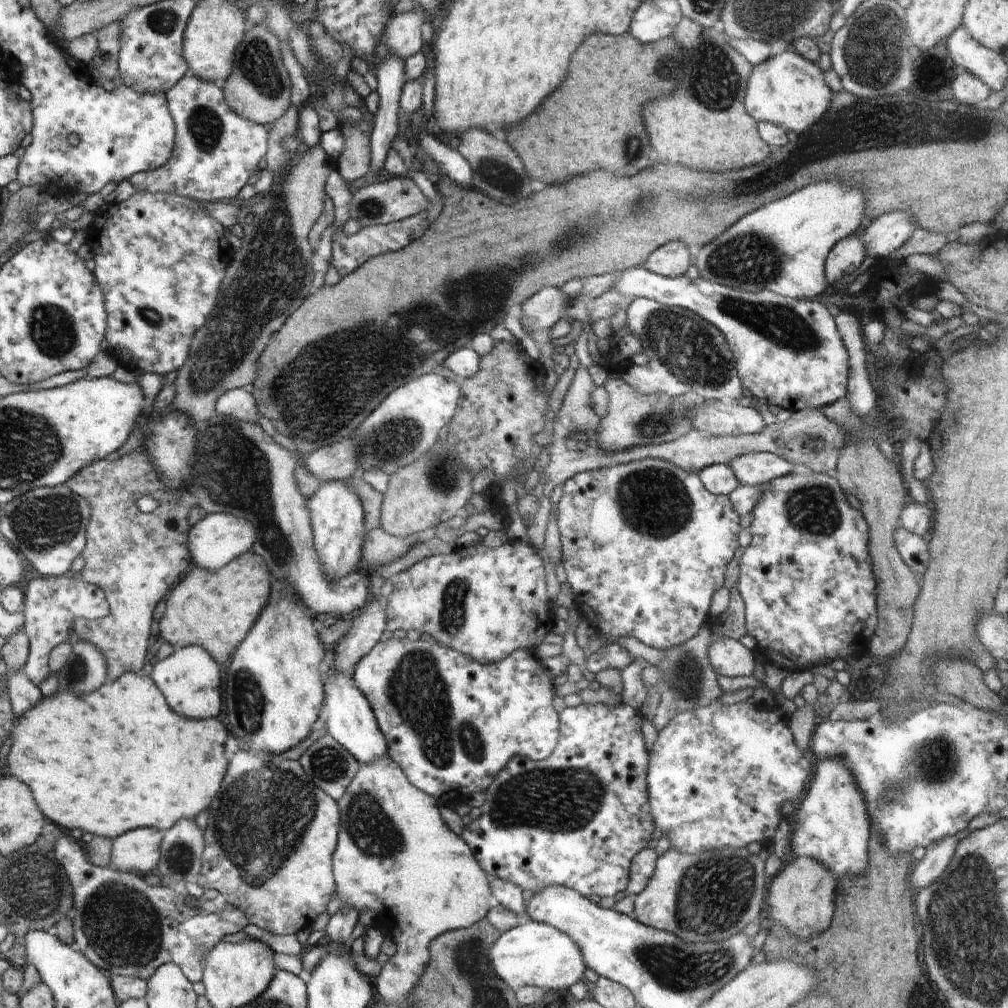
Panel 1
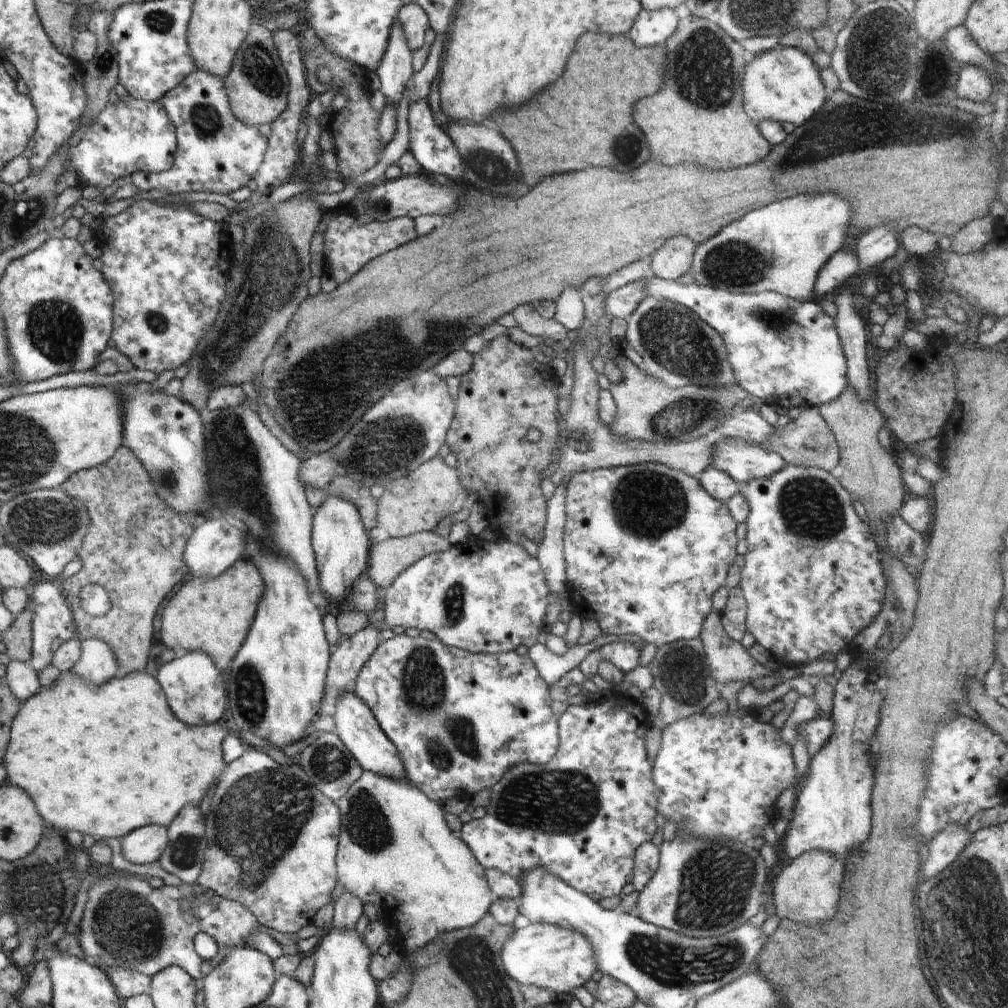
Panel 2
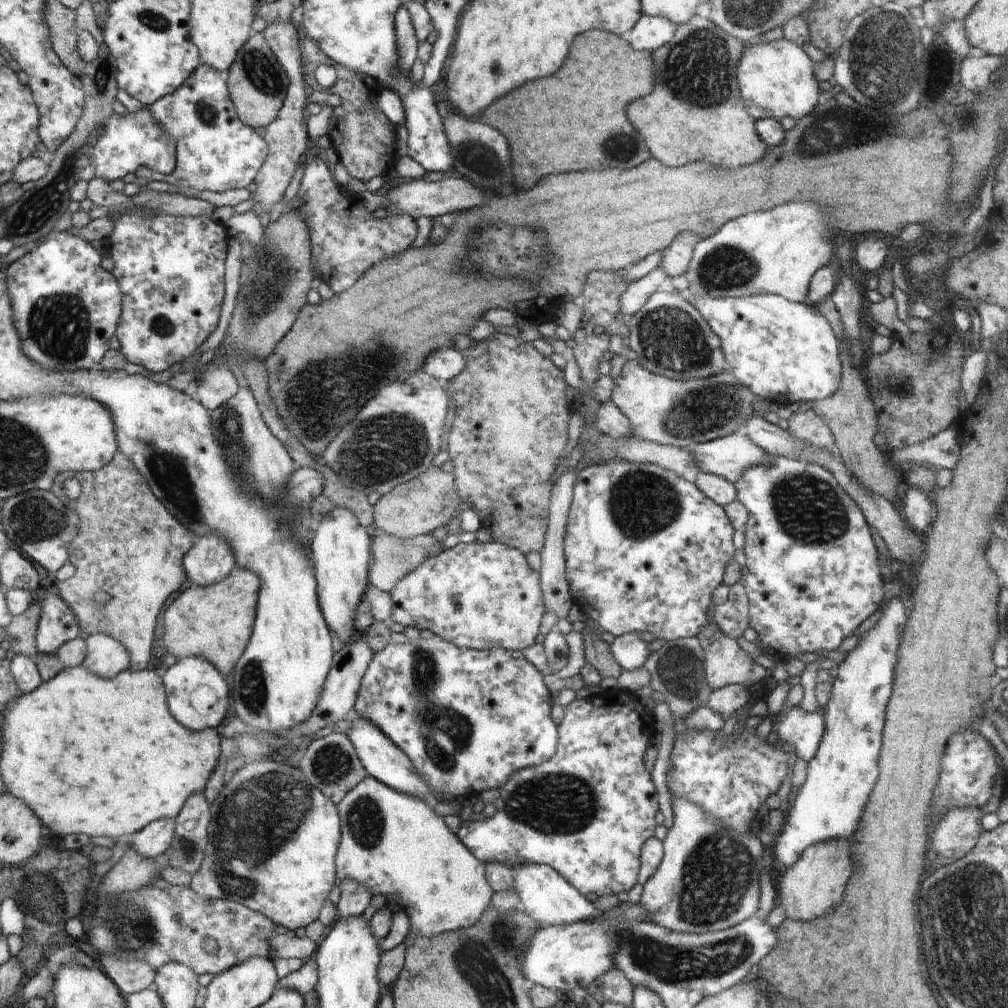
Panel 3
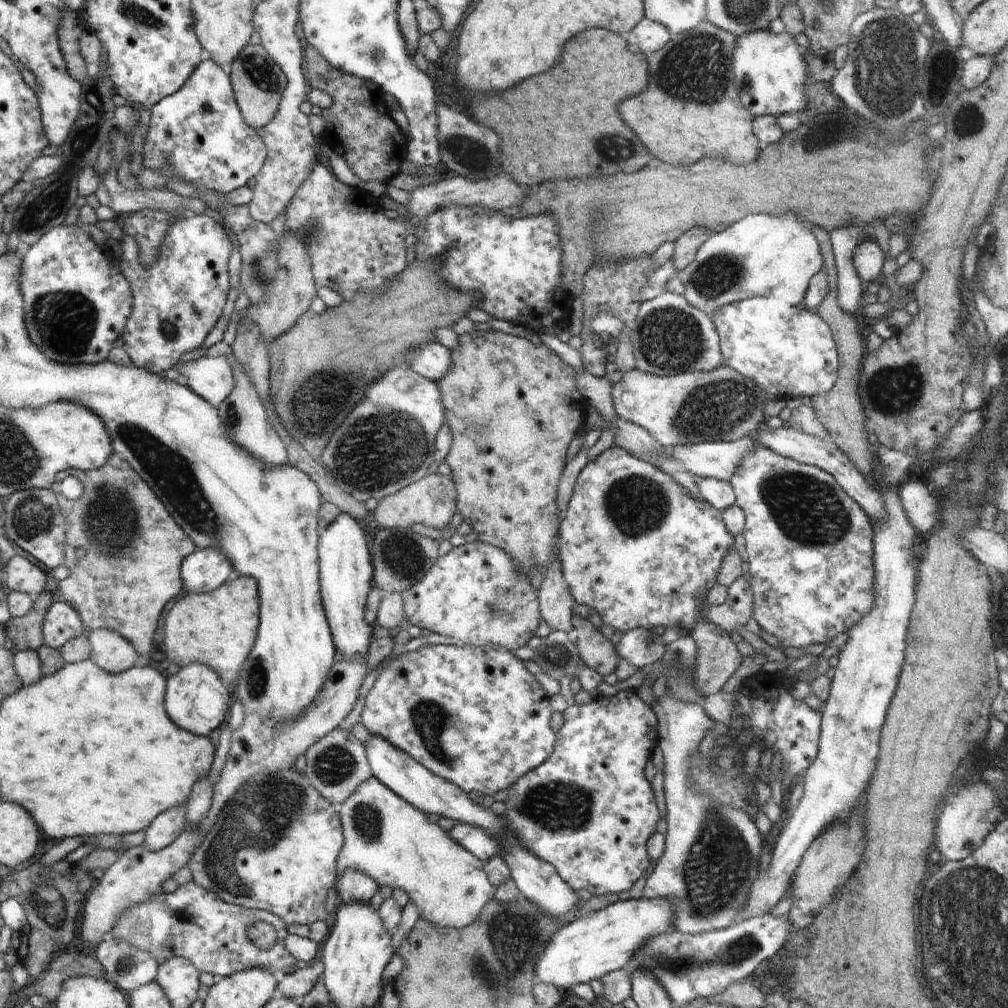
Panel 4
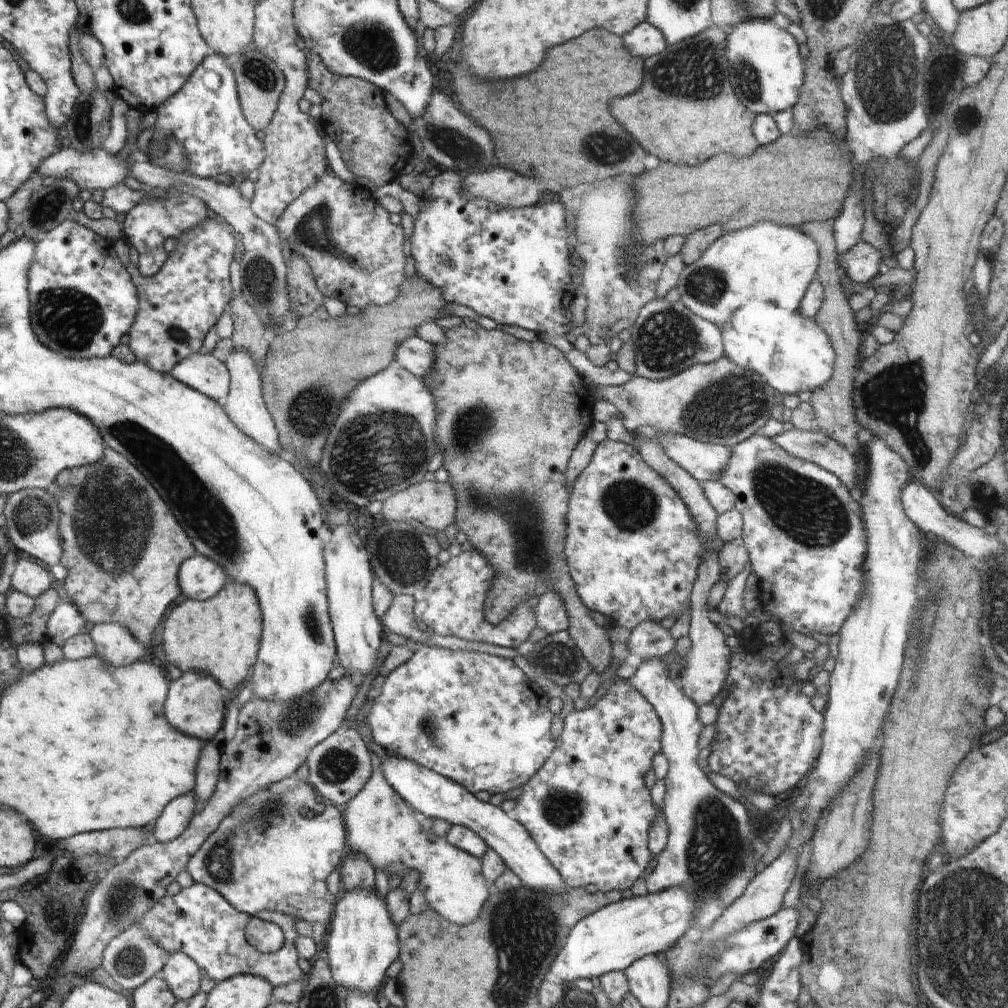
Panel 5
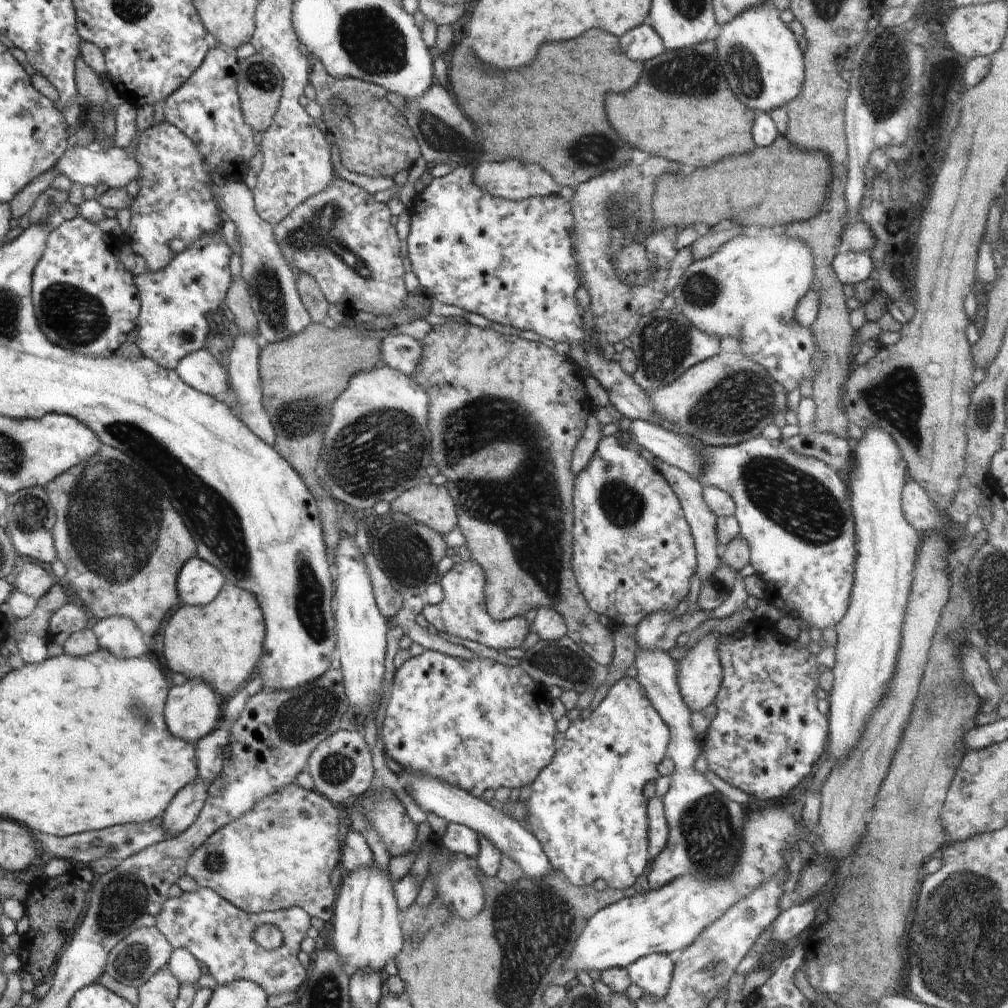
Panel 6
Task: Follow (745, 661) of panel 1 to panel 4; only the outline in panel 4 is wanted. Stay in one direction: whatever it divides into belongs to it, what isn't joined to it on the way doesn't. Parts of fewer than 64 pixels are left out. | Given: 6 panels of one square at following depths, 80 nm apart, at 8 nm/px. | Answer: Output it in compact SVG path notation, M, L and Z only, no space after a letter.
M703 603L701 607L701 619L698 620L698 622L692 626L692 630L688 632L688 635L696 642L696 646L698 646L698 660L695 676L697 682L694 682L694 684L698 684L698 690L700 690L700 694L702 694L703 698L710 696L710 694L720 692L729 678L735 674L741 666L742 660L744 659L729 634L704 618L704 609L705 603Z

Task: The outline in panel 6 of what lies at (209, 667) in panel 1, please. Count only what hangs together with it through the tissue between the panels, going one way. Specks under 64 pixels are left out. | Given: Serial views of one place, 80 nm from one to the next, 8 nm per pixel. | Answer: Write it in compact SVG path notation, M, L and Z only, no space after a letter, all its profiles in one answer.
M187 680L184 685L174 685L174 688L170 689L164 714L166 714L167 726L174 736L187 743L196 744L201 738L216 732L216 724L220 720L220 698L210 684L204 681L188 682Z

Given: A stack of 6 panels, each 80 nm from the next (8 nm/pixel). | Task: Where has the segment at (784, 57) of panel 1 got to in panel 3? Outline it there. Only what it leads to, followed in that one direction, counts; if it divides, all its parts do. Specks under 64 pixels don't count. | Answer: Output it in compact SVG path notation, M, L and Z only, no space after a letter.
M786 39L759 42L745 46L735 68L738 88L746 112L754 120L792 116L800 120L818 106L823 85L813 77L814 62L796 42Z

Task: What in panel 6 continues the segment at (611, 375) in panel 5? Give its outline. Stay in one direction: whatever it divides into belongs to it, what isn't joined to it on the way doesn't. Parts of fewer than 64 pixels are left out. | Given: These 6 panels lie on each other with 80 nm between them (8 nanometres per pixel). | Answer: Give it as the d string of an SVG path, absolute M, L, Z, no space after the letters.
M654 309L638 319L638 324L628 338L627 345L636 355L637 370L631 377L645 390L652 393L668 386L683 372L698 362L716 356L720 340L698 330L680 311Z

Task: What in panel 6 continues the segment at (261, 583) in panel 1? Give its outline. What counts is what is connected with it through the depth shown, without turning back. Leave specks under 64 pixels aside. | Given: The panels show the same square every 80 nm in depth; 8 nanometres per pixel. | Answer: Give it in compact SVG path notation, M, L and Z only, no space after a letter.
M225 581L221 593L209 605L180 606L168 619L162 633L164 654L170 670L184 674L187 680L204 681L226 697L236 692L259 664L265 617L257 598L247 590Z

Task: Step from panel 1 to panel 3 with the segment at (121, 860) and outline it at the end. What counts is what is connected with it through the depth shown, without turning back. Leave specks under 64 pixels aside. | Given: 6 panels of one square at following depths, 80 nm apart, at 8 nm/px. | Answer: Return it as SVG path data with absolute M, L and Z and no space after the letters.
M158 818L146 825L144 829L134 834L134 840L130 848L141 854L143 859L153 859L171 848L175 838L175 820L176 818Z

